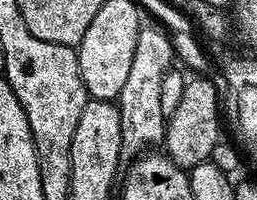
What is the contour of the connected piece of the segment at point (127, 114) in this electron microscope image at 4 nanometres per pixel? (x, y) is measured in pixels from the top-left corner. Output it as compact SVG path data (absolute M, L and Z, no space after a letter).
M147 21L138 27L136 52L132 52L132 69L128 71L128 81L116 99L122 125L122 157L126 160L139 157L147 148L153 147L150 146L153 142L162 144L166 141L166 117L160 108L160 84L175 65L176 57L171 36L165 27L157 21Z

